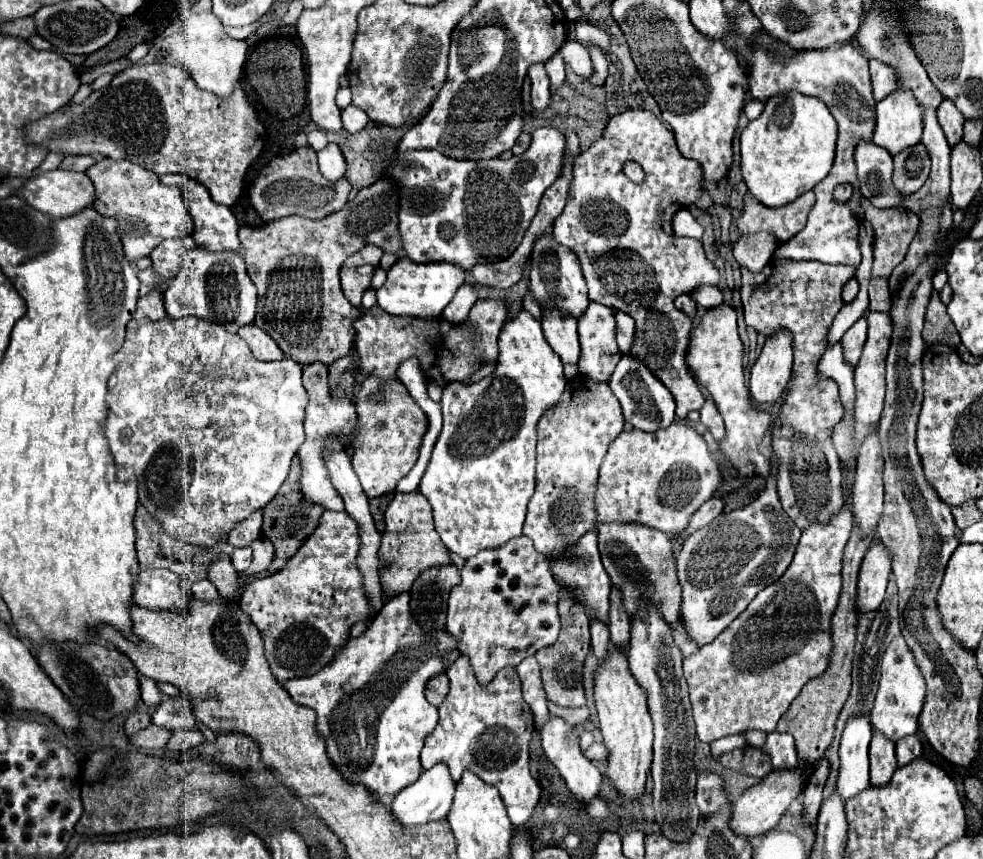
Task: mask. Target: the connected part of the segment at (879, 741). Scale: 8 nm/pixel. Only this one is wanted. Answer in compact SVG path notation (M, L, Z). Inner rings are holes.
M874 734L870 742L870 786L886 786L896 770L894 742Z

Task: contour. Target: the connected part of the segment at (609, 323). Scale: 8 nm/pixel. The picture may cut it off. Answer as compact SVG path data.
M590 302L582 318L578 318L578 334L582 346L580 374L596 382L608 382L622 356L614 340L614 310Z

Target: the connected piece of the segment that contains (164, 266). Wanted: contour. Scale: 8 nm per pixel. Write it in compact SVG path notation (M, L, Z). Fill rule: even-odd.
M172 238L172 240L164 240L160 242L152 254L150 254L150 260L152 260L152 268L156 270L156 274L160 274L162 278L174 278L178 274L178 270L182 268L182 262L184 262L184 254L186 254L186 248L184 248L184 242L178 240L178 238Z

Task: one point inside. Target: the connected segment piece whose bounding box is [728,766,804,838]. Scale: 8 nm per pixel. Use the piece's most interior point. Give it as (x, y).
(758, 810)

